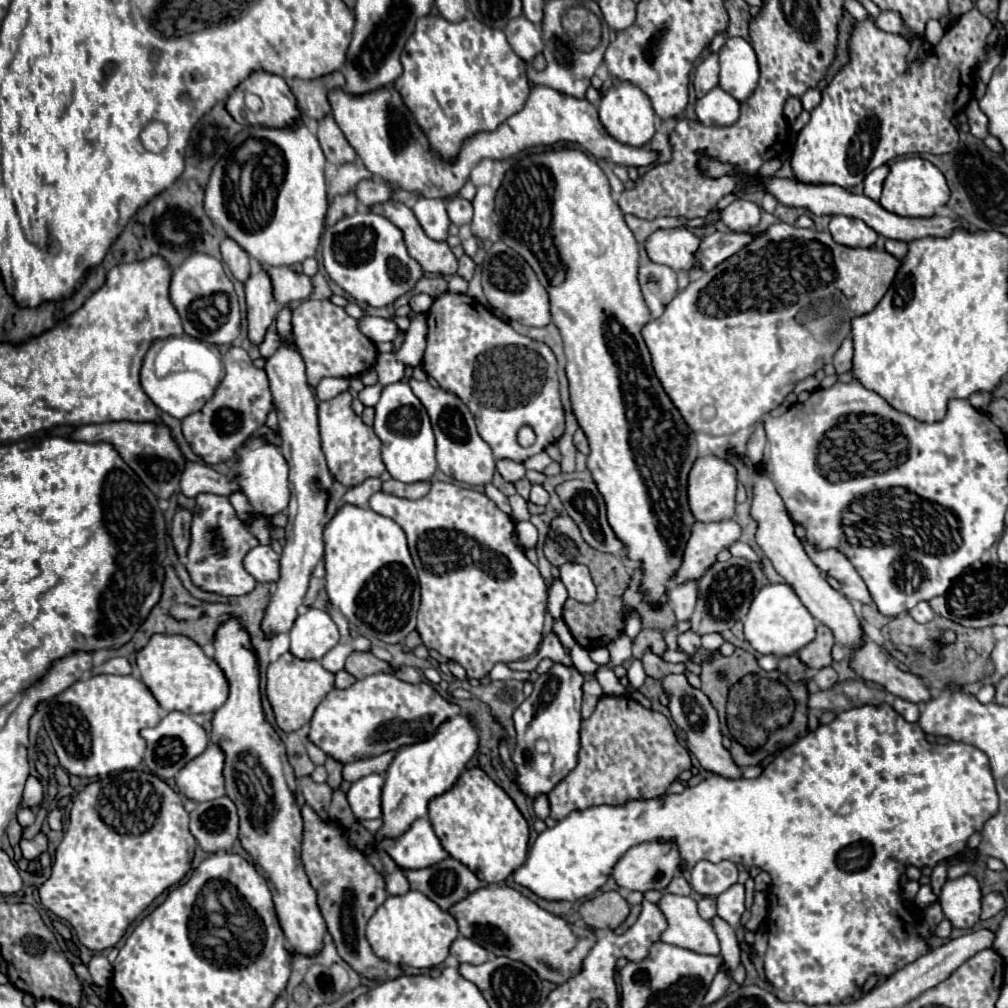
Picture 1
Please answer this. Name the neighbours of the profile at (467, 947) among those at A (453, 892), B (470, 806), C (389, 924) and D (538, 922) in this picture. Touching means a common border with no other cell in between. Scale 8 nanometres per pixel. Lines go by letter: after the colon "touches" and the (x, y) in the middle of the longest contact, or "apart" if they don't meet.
A: apart
B: apart
C: touches (451, 943)
D: touches (476, 943)

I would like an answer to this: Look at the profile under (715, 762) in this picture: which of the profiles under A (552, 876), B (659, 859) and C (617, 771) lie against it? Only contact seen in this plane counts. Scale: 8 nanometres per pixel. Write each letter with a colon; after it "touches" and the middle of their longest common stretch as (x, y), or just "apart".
A: touches (725, 776)
B: apart
C: touches (678, 735)

